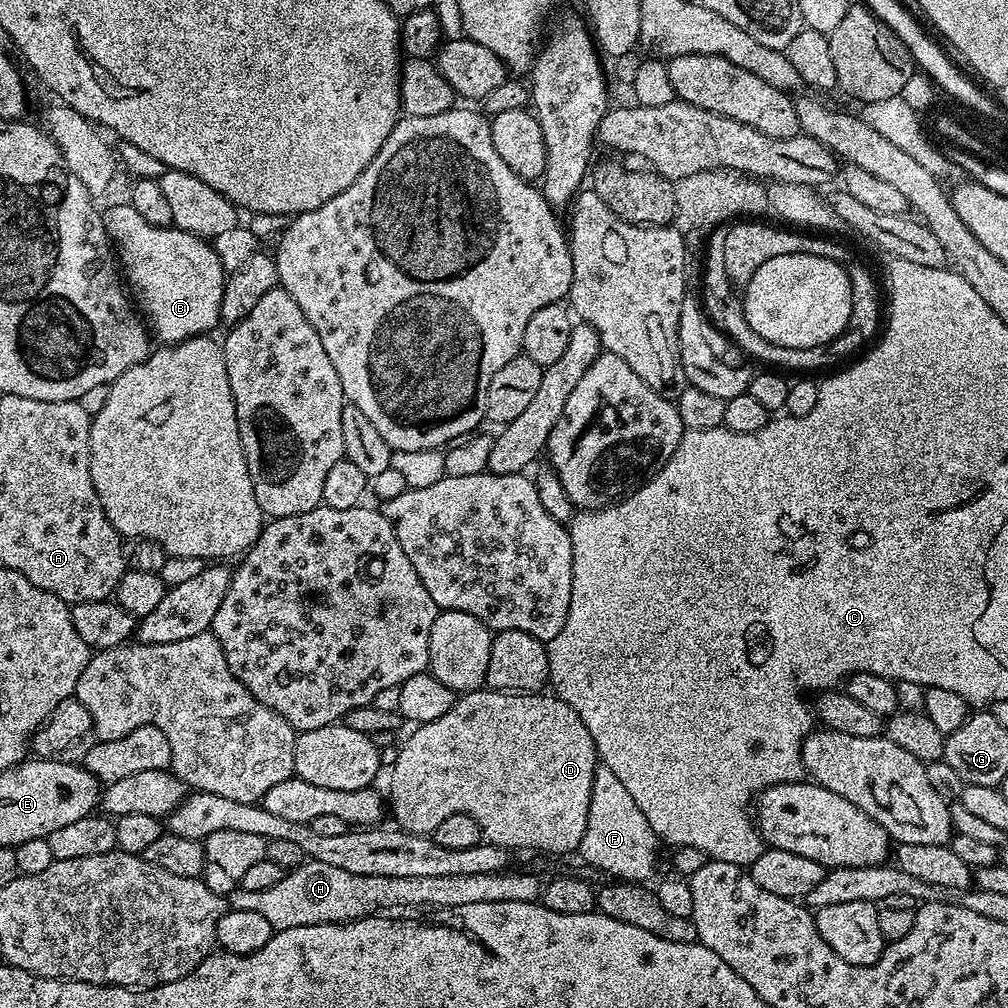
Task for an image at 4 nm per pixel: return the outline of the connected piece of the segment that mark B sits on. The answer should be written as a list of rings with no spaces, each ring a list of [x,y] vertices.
[[[128,202],[105,207],[102,215],[123,279],[151,335],[155,339],[157,336],[161,345],[171,346],[211,333],[211,328],[220,324],[226,275],[215,247],[207,239],[186,230],[150,226]]]

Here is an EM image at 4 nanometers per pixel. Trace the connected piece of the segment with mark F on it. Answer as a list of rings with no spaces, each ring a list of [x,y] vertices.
[[[597,765],[594,788],[591,791],[590,815],[586,832],[580,843],[578,854],[592,867],[602,870],[612,878],[631,883],[641,883],[650,877],[656,862],[656,848],[660,841],[635,805],[626,786],[609,767]]]

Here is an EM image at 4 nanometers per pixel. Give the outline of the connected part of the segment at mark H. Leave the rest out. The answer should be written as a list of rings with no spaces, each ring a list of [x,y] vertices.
[[[305,859],[297,868],[285,871],[282,882],[267,890],[246,890],[237,887],[228,893],[226,900],[234,910],[254,910],[270,922],[273,930],[290,930],[294,926],[315,924],[347,924],[349,920],[363,920],[366,916],[383,913],[384,908],[444,908],[454,910],[470,902],[536,902],[542,896],[542,880],[528,872],[505,870],[494,874],[458,874],[450,878],[386,878],[363,876],[338,870],[338,866],[326,866],[326,862]]]

